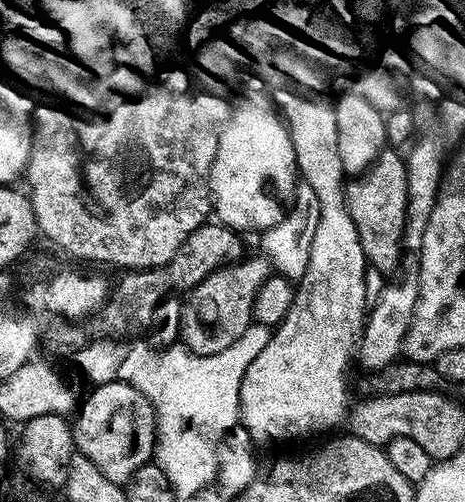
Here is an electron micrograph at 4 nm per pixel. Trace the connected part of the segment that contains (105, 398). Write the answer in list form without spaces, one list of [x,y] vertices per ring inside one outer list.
[[[109,381],[96,386],[92,391],[82,405],[77,419],[72,422],[74,448],[80,456],[94,463],[105,478],[116,485],[124,486],[137,469],[152,460],[156,452],[157,413],[144,390],[123,381]]]

